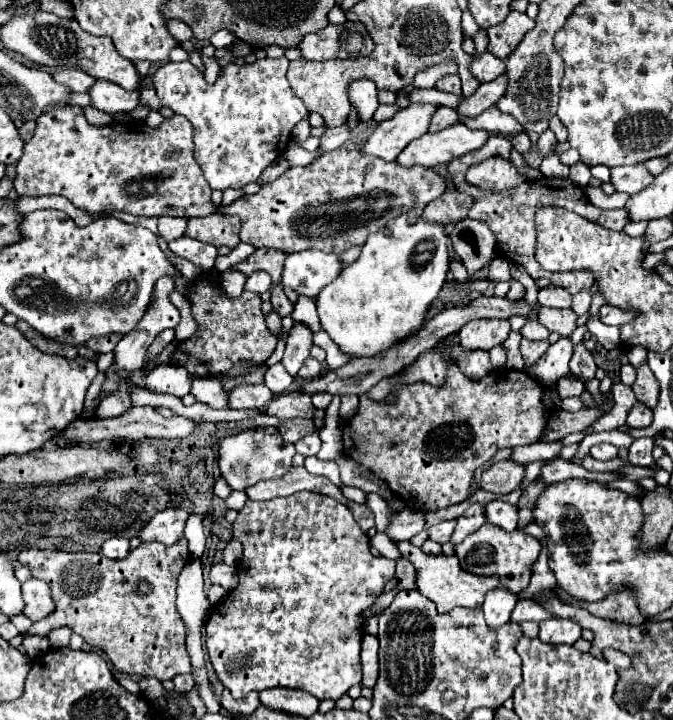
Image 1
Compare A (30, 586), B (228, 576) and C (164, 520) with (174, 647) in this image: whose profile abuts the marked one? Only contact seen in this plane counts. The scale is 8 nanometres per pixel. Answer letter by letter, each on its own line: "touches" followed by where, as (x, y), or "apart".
A: touches (50, 597)
B: apart
C: touches (162, 542)

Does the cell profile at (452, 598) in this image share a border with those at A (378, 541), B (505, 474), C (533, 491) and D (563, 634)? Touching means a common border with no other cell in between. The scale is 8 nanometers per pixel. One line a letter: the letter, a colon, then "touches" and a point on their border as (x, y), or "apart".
A: touches (397, 548)
B: apart
C: apart
D: apart

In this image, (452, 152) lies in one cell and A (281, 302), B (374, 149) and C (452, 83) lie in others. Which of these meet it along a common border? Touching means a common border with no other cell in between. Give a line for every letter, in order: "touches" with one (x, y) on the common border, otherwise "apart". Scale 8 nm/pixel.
A: apart
B: touches (408, 143)
C: apart

